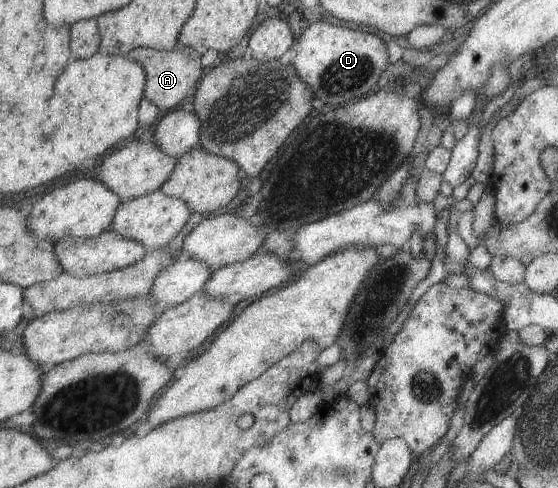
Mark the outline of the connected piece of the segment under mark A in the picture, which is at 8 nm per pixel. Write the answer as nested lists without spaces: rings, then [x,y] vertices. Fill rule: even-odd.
[[[136,47],[130,49],[127,57],[142,65],[146,77],[143,98],[160,110],[168,110],[178,102],[184,102],[188,90],[196,87],[204,74],[200,65],[200,55],[193,48],[176,47],[171,51],[157,51],[148,47]]]

